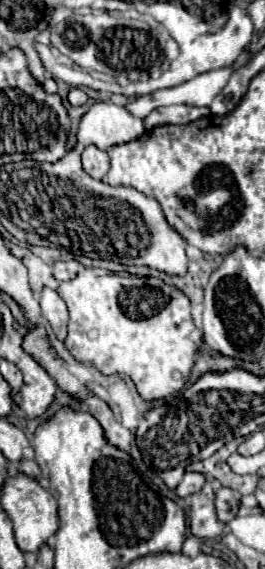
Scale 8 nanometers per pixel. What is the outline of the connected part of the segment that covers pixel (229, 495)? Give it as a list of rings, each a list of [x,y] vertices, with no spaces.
[[[219,487],[215,491],[215,509],[217,509],[217,519],[223,523],[229,523],[239,509],[241,495],[229,487]]]

